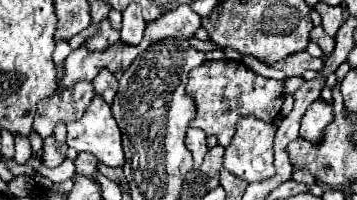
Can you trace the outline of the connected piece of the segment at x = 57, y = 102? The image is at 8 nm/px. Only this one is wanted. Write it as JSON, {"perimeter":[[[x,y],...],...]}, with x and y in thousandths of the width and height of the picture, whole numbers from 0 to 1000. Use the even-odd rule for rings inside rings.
{"perimeter":[[[224,405],[218,425],[202,425],[202,445],[168,435],[146,485],[112,505],[95,605],[95,655],[112,685],[134,685],[151,655],[151,625],[162,605],[213,605],[235,565],[235,545],[252,525],[263,485],[263,435],[246,405]]]}

